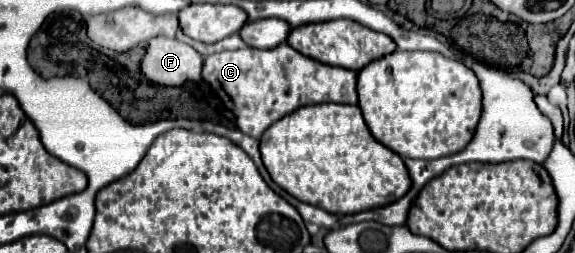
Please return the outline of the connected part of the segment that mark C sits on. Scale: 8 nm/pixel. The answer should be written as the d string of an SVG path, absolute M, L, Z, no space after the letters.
M287 42L271 50L241 48L211 54L203 60L203 80L213 86L223 104L235 114L243 134L259 138L273 122L291 114L299 106L319 102L357 104L357 72L321 64L309 56L301 56Z

